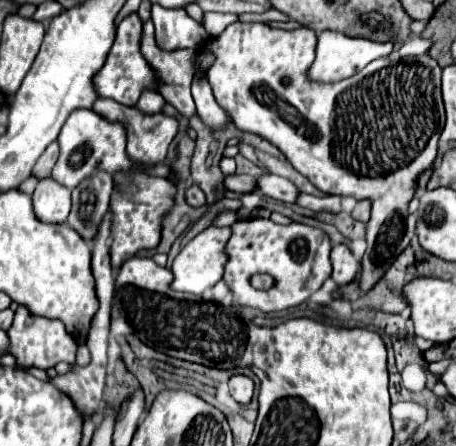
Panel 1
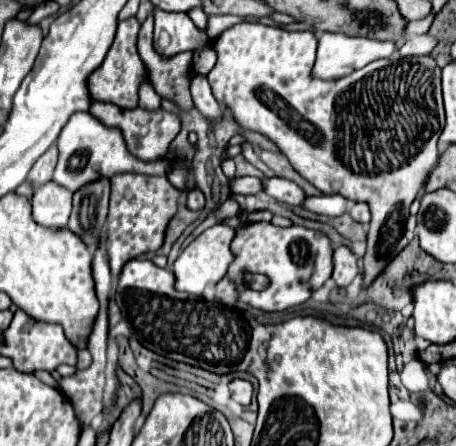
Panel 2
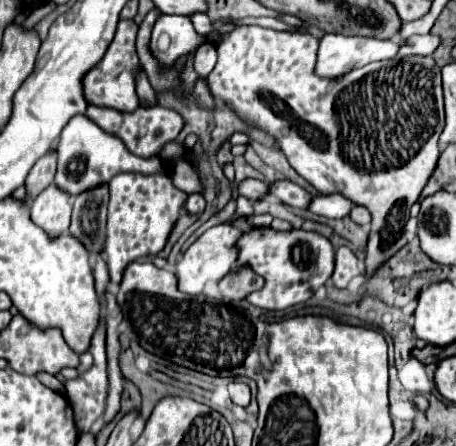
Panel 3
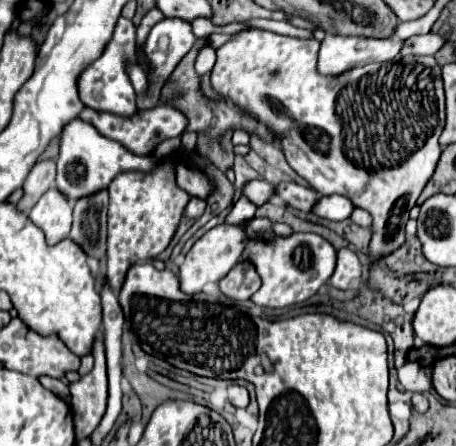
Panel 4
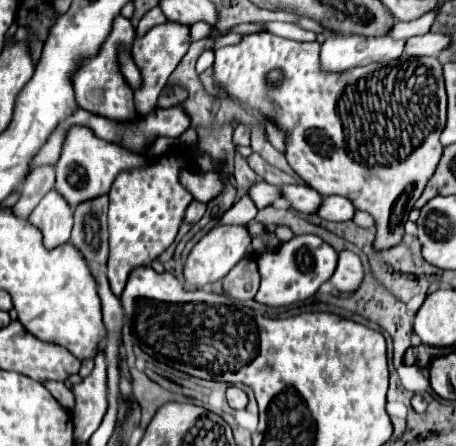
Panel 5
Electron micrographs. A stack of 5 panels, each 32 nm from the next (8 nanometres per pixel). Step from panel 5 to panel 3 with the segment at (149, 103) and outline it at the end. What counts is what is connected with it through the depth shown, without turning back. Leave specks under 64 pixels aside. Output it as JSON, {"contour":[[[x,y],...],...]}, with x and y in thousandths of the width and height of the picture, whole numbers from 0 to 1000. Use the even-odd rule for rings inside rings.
{"contour":[[[351,27],[333,67],[329,112],[360,148],[373,148],[390,126],[430,112],[447,94],[456,94],[456,85],[425,67],[412,36]]]}

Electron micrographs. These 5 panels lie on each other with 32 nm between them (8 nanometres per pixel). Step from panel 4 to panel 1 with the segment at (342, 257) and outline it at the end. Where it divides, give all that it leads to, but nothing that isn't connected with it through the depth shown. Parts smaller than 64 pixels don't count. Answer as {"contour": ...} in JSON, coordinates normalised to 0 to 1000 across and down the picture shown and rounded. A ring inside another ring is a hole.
{"contour":[[[737,547],[728,556],[724,583],[728,583],[728,628],[741,641],[759,641],[763,632],[772,632],[781,610],[789,605],[789,587],[776,578],[759,547]]]}

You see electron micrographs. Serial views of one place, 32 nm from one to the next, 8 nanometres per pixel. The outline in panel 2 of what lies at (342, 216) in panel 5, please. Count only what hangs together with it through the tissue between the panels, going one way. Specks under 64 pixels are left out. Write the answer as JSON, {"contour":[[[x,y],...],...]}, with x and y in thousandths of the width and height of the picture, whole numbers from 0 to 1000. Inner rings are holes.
{"contour":[[[741,435],[728,439],[671,439],[662,448],[662,462],[693,480],[719,480],[719,484],[746,484],[759,475],[759,448]]]}

